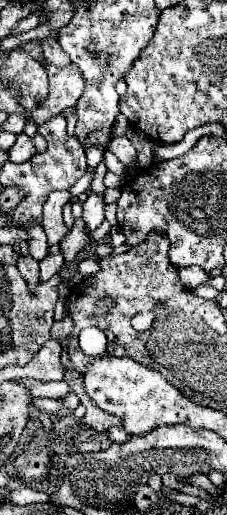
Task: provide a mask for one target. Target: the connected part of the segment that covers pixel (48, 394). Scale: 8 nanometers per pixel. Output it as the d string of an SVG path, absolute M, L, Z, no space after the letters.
M27 380L27 388L31 392L31 396L43 396L43 398L53 398L59 400L65 394L71 392L71 388L59 380L59 382L37 382L37 380Z

